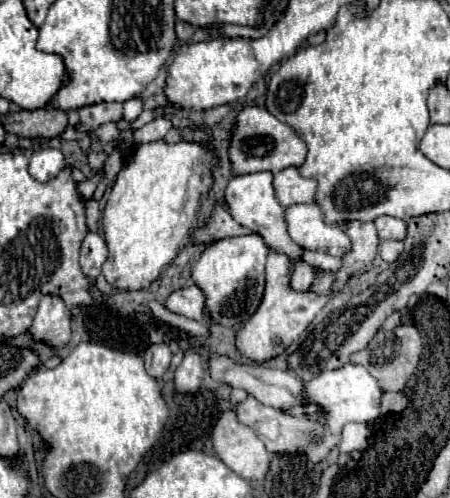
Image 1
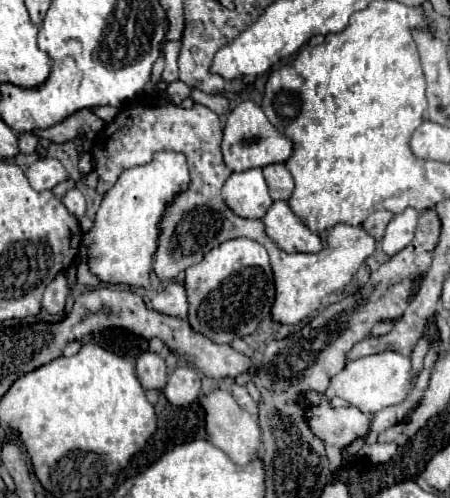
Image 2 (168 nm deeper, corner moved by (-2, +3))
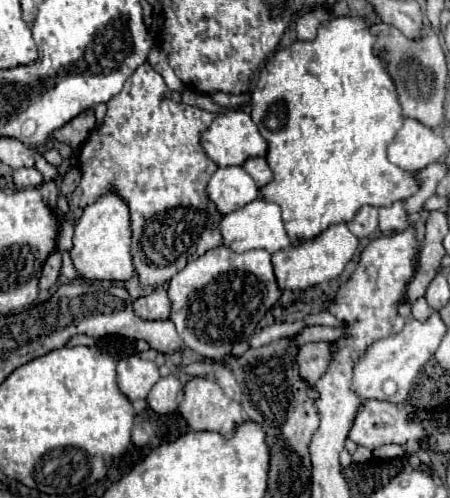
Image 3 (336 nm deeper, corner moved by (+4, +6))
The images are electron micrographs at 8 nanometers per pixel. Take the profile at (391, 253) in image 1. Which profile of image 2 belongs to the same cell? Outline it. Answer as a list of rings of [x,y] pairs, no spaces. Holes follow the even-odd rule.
[[[407,207],[399,215],[393,215],[393,219],[389,221],[389,225],[385,229],[383,241],[381,241],[383,251],[387,255],[395,255],[395,253],[399,253],[401,249],[405,249],[411,243],[419,215],[421,213],[417,209],[411,209],[411,207]]]

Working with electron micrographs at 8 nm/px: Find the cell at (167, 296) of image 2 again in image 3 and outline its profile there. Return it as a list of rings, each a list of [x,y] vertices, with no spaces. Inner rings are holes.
[[[157,288],[149,296],[137,298],[133,302],[133,308],[145,320],[165,320],[171,314],[171,302],[165,288]]]

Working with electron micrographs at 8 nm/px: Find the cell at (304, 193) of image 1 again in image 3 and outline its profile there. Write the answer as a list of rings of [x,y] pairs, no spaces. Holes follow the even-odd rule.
[[[249,158],[243,164],[243,168],[251,174],[251,178],[257,182],[259,188],[263,188],[265,184],[269,184],[273,180],[273,172],[271,172],[271,168],[269,168],[265,158]]]

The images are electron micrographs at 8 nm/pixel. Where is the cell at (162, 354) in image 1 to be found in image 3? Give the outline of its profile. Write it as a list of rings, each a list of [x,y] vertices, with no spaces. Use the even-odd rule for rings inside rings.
[[[139,354],[123,358],[117,364],[117,382],[129,400],[147,398],[159,378],[157,364],[153,360],[143,360]]]

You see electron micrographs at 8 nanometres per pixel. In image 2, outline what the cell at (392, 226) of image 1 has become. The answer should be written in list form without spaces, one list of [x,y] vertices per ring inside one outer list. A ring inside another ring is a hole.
[[[375,211],[371,213],[365,221],[363,221],[363,229],[373,237],[373,239],[381,239],[383,233],[385,233],[385,227],[387,227],[387,221],[391,221],[393,213],[391,211]]]

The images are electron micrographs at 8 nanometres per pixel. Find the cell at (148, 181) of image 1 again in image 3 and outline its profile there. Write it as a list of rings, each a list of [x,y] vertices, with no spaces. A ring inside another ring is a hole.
[[[113,188],[83,210],[83,216],[75,226],[71,258],[79,276],[87,280],[127,282],[135,276],[131,258],[131,214],[127,202]]]

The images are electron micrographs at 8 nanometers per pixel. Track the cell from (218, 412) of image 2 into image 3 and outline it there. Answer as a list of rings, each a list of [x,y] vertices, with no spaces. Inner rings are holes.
[[[193,378],[191,382],[185,384],[185,398],[179,404],[179,412],[187,420],[191,430],[217,432],[223,438],[231,438],[235,434],[237,426],[241,426],[241,422],[245,422],[241,404],[227,398],[225,392],[221,390],[221,386],[217,386],[217,382],[211,382],[207,378]]]

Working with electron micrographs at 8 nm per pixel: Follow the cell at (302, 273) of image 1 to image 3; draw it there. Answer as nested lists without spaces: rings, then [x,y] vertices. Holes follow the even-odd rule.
[[[243,166],[217,168],[207,184],[207,194],[221,214],[231,214],[259,196],[259,188]]]

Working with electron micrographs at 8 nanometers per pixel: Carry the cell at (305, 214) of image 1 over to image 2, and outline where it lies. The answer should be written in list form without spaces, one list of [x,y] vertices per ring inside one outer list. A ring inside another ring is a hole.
[[[275,201],[261,217],[267,237],[285,253],[317,253],[323,247],[319,235],[311,233],[289,209],[287,201]]]

